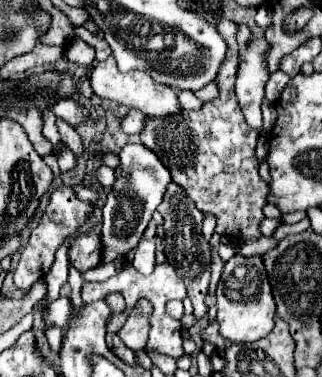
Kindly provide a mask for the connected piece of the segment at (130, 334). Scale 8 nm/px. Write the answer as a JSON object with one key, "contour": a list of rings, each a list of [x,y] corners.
{"contour":[[[140,300],[140,304],[136,304],[136,308],[132,308],[132,312],[128,314],[128,322],[124,324],[124,328],[120,328],[118,336],[130,350],[140,350],[146,346],[150,330],[148,326],[150,314],[152,314],[152,304],[148,304],[148,300]]]}

